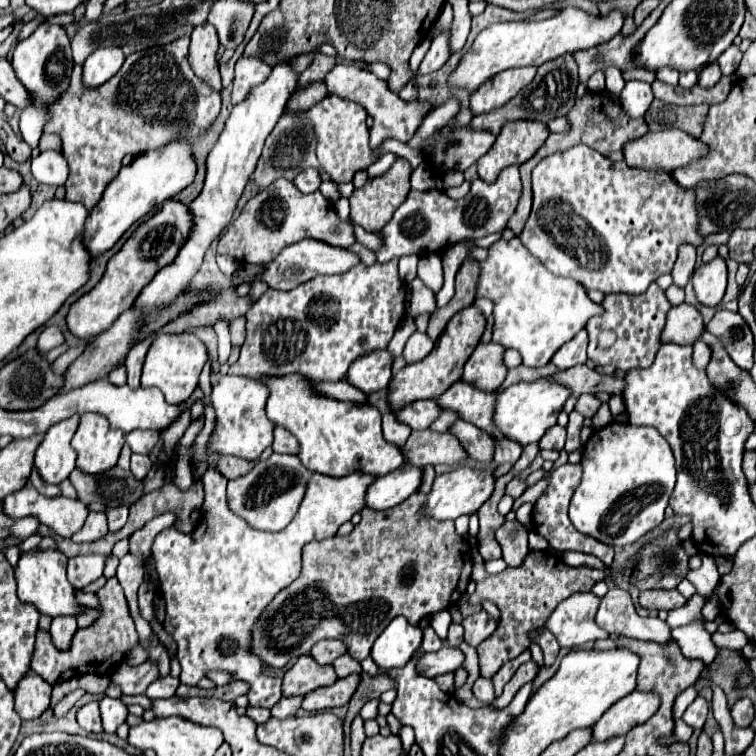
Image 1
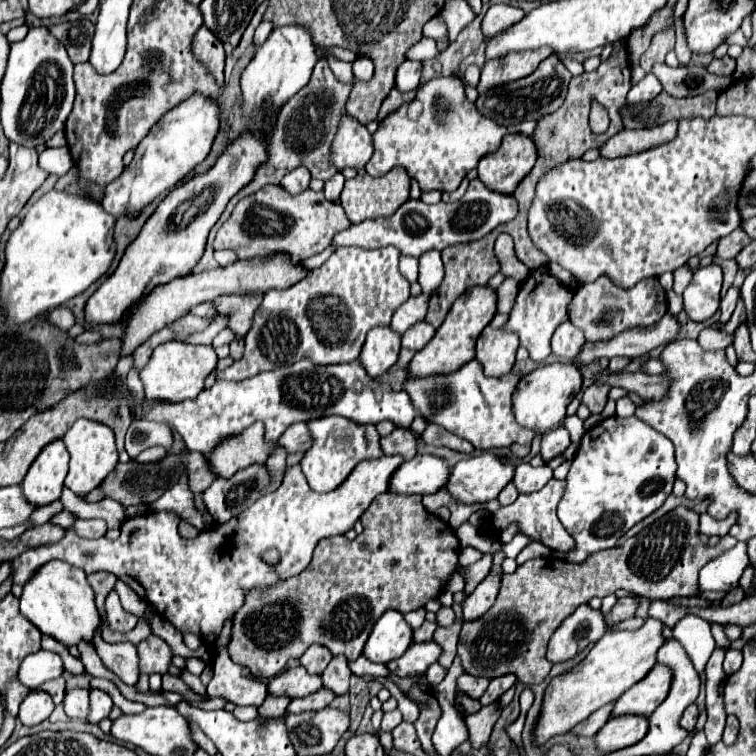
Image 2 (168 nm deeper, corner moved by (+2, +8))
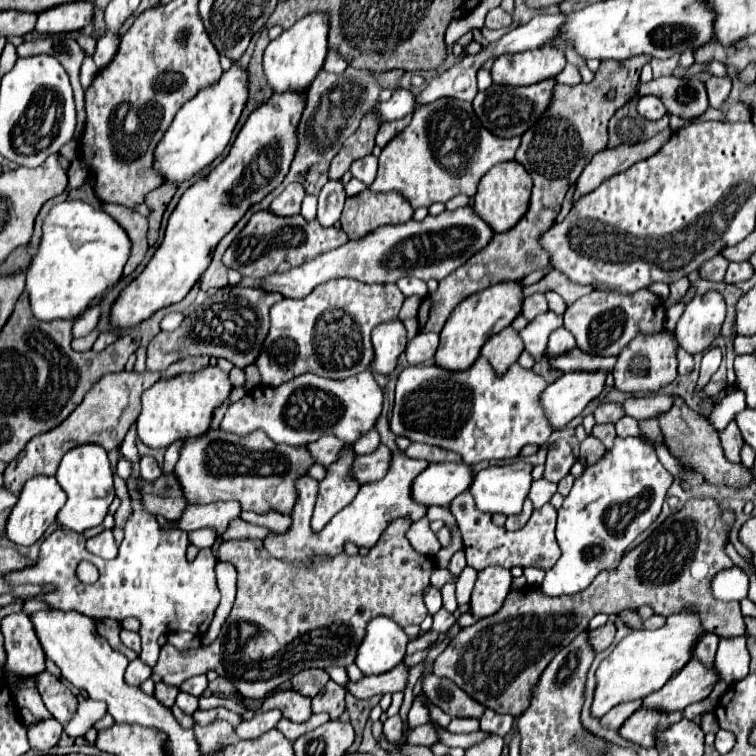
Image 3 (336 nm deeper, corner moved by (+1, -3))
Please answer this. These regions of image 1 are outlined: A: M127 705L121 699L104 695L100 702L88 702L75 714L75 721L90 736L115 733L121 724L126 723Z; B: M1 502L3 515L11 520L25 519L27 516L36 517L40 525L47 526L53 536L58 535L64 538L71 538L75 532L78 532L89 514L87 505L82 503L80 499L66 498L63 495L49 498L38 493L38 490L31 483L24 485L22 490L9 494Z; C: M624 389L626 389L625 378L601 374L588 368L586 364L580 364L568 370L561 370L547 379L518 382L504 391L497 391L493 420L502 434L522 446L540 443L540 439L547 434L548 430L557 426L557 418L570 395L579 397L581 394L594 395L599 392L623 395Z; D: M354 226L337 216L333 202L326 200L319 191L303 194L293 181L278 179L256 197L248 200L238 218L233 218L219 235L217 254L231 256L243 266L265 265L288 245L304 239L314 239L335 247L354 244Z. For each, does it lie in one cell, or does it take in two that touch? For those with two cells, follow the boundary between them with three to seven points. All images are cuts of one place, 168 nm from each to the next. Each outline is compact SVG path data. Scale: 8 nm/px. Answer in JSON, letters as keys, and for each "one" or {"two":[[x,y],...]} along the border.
{"A":{"two":[[99,702],[99,716],[103,732]]},"B":"one","C":{"two":[[548,379],[565,384],[571,390],[571,395]]},"D":"one"}

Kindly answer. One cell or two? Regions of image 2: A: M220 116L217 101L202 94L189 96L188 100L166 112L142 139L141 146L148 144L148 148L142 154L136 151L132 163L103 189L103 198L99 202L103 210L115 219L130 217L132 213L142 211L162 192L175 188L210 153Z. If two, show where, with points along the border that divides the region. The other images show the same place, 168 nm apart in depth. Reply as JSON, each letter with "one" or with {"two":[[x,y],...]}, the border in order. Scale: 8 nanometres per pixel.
{"A":"one"}

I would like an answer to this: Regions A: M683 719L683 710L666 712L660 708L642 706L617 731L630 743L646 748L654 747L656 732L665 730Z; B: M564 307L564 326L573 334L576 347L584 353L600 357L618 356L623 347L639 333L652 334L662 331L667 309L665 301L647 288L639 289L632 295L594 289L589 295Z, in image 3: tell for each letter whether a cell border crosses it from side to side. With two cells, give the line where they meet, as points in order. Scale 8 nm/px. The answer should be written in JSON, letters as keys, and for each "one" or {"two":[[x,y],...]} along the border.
{"A":"one","B":"one"}

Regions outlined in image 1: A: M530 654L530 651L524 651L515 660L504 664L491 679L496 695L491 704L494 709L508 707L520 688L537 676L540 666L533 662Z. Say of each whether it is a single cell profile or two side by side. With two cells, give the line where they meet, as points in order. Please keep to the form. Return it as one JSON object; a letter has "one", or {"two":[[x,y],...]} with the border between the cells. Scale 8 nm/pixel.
{"A":{"two":[[530,660],[523,663],[517,669],[503,686],[501,693],[496,697]]}}

